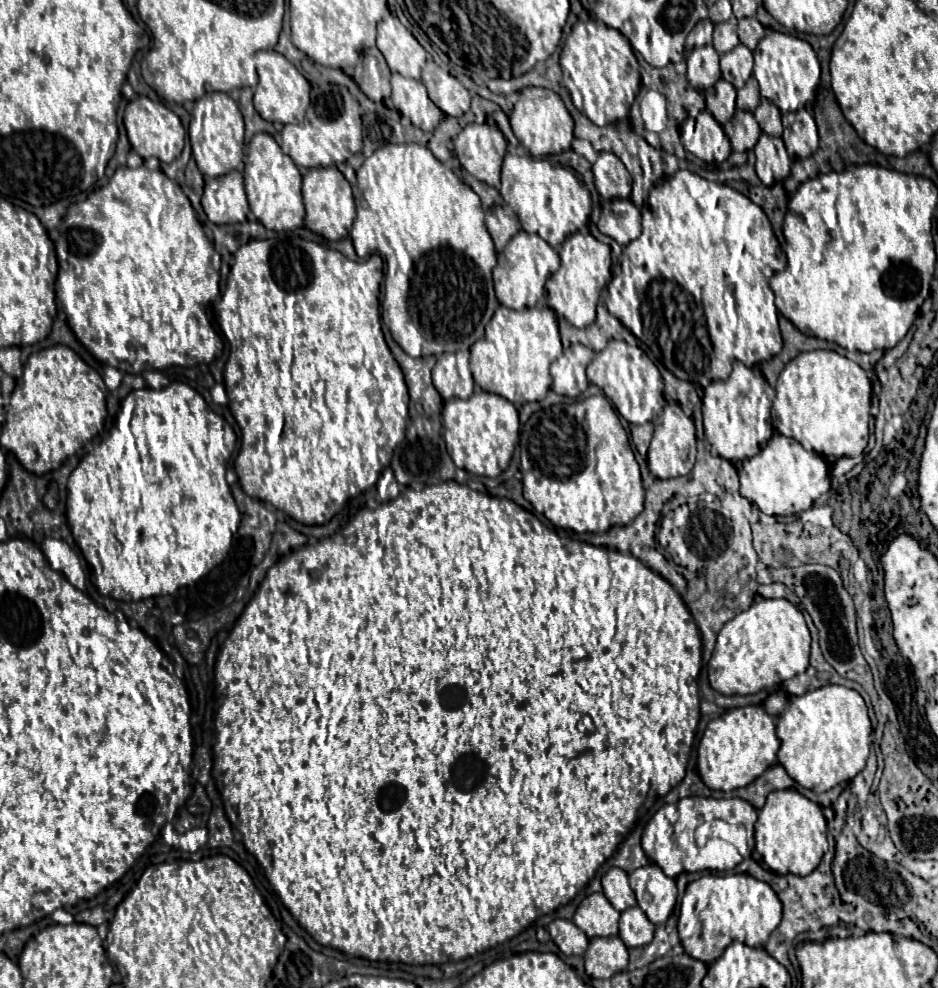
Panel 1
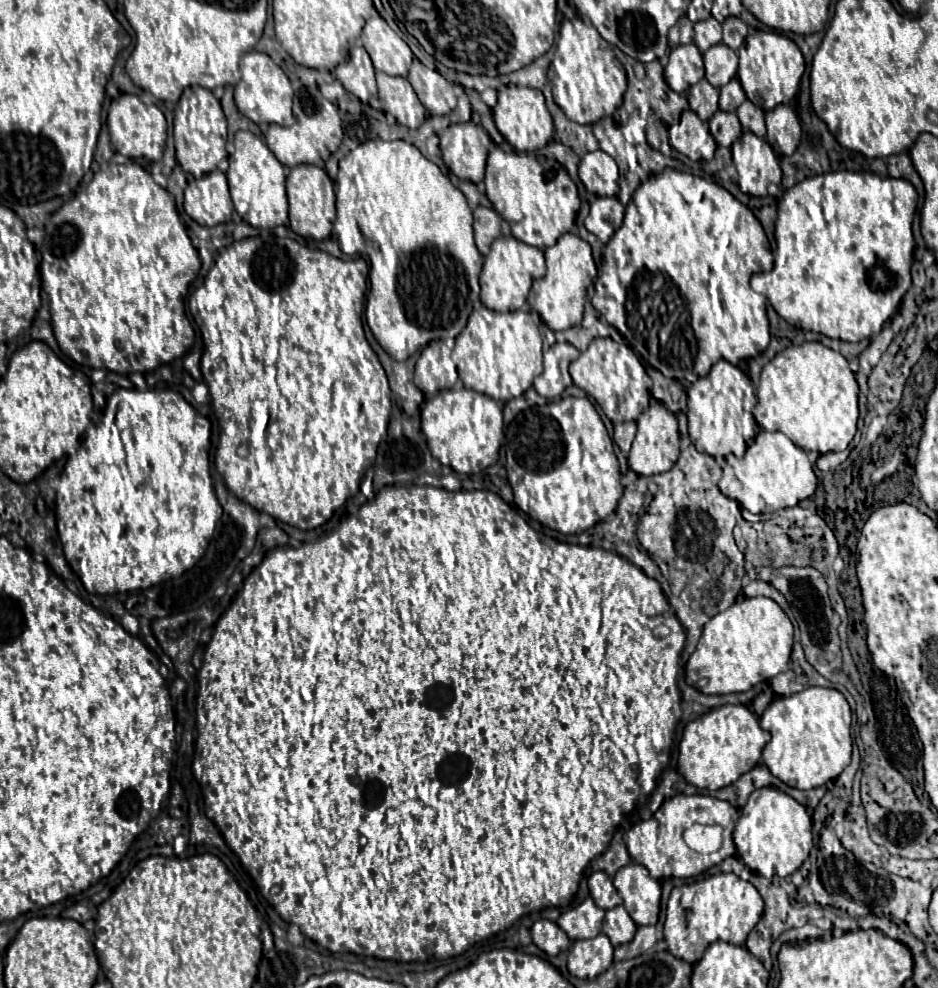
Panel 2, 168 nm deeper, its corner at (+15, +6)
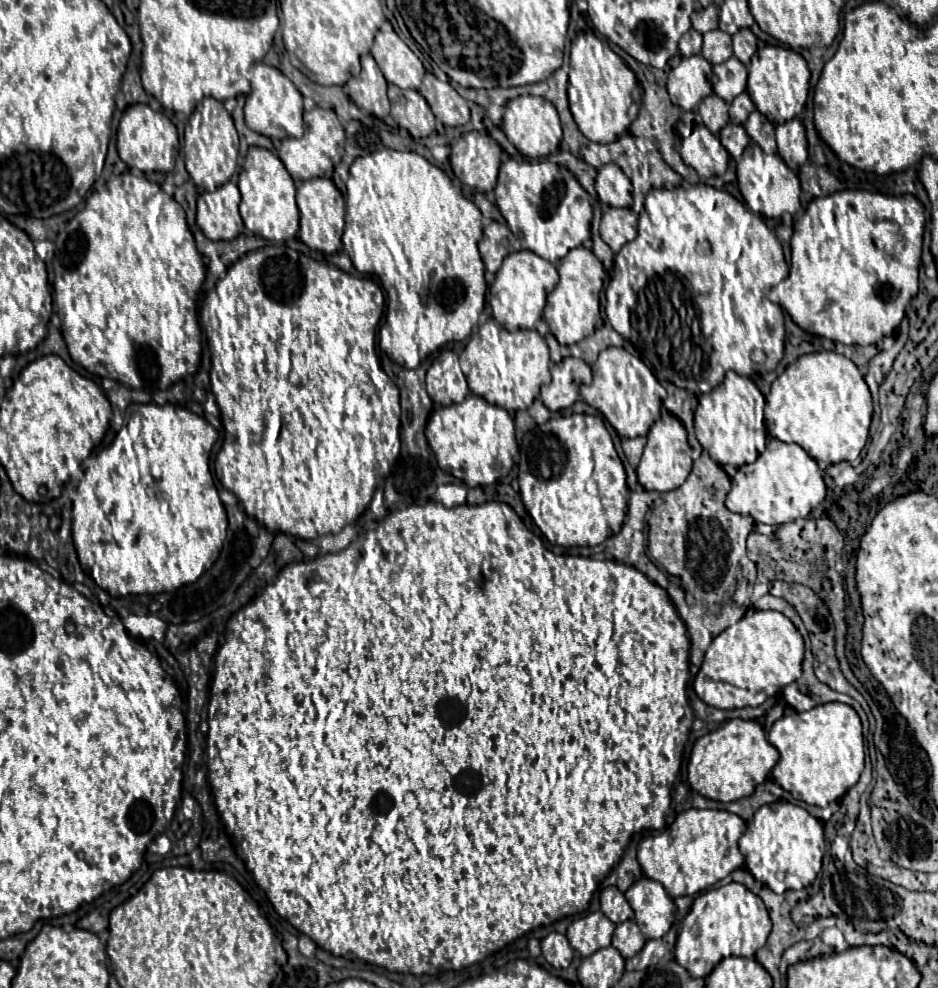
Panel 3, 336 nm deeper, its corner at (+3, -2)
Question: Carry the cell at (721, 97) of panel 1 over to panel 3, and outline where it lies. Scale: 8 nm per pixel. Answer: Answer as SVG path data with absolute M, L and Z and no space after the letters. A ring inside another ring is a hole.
M711 94L707 96L699 108L697 108L703 124L713 132L713 134L719 134L719 130L729 122L729 114L727 114L727 104L717 96L717 94Z

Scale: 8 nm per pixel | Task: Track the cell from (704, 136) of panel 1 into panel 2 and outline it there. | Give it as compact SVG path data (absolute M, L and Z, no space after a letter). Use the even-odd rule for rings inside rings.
M685 110L679 124L669 128L669 142L675 150L689 156L691 160L711 160L717 148L709 126L699 120L693 110Z

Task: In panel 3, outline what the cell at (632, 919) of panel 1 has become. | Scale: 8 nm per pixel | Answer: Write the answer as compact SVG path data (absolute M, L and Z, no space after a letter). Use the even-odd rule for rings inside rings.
M633 920L617 924L613 934L613 946L619 950L623 958L635 956L643 948L643 944L645 944L645 938Z

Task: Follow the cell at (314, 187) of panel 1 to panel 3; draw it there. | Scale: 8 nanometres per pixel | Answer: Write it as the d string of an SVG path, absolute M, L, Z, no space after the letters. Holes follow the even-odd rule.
M311 178L305 180L297 190L297 208L300 214L298 237L311 250L319 250L323 254L335 254L343 248L341 236L345 228L345 200L337 186L327 178Z

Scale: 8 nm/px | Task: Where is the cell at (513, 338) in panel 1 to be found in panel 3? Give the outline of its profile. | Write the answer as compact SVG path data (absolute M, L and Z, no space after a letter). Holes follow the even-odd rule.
M487 320L471 334L461 354L461 370L467 376L473 394L485 398L489 404L505 408L509 414L515 414L533 404L539 396L541 384L549 384L549 348L537 330L509 332L495 320Z

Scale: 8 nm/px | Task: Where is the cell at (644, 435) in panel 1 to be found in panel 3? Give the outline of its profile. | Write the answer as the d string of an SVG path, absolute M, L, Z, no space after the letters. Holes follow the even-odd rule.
M625 438L625 440L621 442L623 452L625 452L625 458L627 458L627 462L629 462L633 468L639 464L639 458L641 458L643 448L645 448L645 440L647 440L647 438Z

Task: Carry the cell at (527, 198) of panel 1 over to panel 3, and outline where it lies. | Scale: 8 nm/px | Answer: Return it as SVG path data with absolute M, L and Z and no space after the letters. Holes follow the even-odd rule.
M510 158L502 161L499 168L495 186L497 208L505 216L509 228L521 236L527 250L549 262L557 262L565 258L571 248L577 248L591 238L593 208L589 204L589 194L567 168L549 161L531 164L527 160Z

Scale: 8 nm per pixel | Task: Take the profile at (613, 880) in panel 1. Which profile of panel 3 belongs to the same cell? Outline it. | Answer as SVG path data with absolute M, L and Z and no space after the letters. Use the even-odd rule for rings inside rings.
M609 886L601 892L601 912L613 924L621 924L621 922L633 918L633 910L631 910L629 902L625 900L623 892L619 892L615 886Z

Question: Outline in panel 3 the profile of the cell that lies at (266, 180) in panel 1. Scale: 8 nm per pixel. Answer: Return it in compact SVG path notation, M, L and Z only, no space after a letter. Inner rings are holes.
M251 146L245 156L243 170L247 174L247 180L239 182L239 190L243 198L239 204L239 212L245 222L245 228L265 240L293 238L299 232L299 210L295 204L295 184L289 172L285 170L283 162L279 160L279 156L265 148Z

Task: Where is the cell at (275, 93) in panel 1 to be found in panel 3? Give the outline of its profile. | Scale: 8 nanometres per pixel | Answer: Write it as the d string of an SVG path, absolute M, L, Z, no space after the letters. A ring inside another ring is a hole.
M257 62L251 66L251 92L245 102L245 124L271 140L301 138L305 132L303 124L303 96L277 68Z

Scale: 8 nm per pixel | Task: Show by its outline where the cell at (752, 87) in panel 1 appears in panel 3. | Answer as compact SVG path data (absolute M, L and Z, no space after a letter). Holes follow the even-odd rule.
M743 92L743 94L739 94L739 96L731 102L731 106L729 106L729 118L731 118L731 122L743 124L745 118L747 118L753 110L755 110L755 104L751 102L749 94Z

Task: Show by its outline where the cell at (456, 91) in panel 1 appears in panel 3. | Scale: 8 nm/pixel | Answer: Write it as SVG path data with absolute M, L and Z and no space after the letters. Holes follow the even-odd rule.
M427 74L419 94L429 102L435 118L445 126L463 126L469 122L469 106L449 82L441 82L433 74Z

